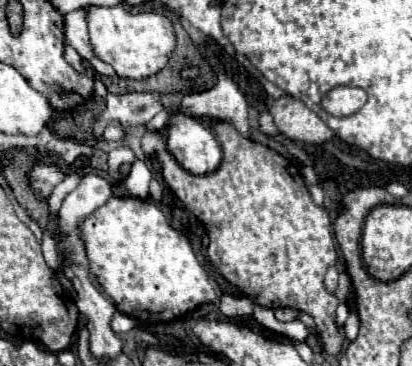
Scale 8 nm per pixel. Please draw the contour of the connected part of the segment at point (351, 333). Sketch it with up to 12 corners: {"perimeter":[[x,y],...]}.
{"perimeter":[[350,312],[344,328],[346,338],[354,340],[358,334],[358,314]]}

